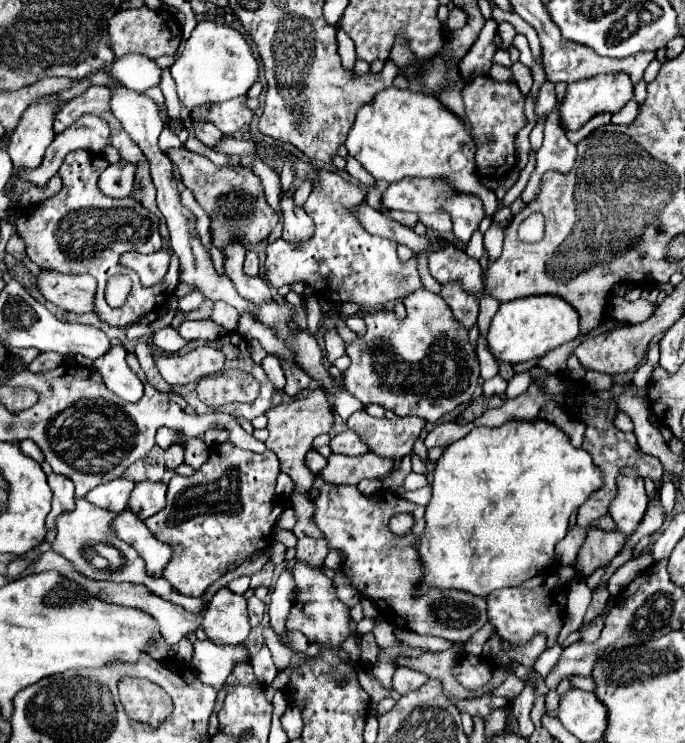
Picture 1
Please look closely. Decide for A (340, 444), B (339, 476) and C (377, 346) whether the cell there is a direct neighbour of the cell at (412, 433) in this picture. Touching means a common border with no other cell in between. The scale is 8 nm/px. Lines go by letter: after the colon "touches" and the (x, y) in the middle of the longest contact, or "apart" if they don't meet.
A: touches (361, 437)
B: touches (383, 456)
C: touches (414, 416)

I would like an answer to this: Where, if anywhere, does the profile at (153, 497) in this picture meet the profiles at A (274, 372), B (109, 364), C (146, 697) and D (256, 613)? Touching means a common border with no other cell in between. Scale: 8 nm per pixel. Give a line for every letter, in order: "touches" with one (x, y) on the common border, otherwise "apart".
A: apart
B: apart
C: apart
D: apart

